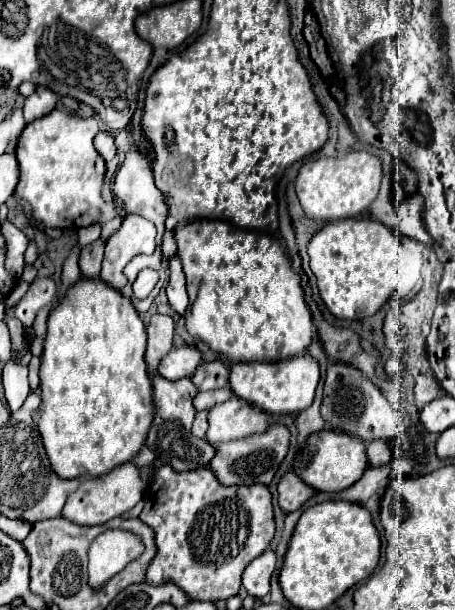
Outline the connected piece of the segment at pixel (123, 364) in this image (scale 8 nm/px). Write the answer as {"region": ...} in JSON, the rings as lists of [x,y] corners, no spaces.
{"region":[[[81,279],[77,285],[73,285],[69,289],[69,293],[65,295],[65,299],[59,303],[59,307],[55,307],[49,315],[49,323],[47,323],[47,337],[45,337],[45,349],[43,349],[43,363],[41,363],[41,405],[35,411],[35,425],[41,433],[45,451],[49,455],[51,467],[57,471],[57,475],[61,479],[75,479],[75,477],[101,477],[107,475],[109,471],[113,471],[115,467],[133,461],[141,447],[145,445],[147,439],[147,431],[153,423],[153,415],[155,415],[155,405],[153,405],[153,387],[151,387],[151,375],[147,375],[147,363],[145,363],[145,343],[147,343],[147,331],[145,331],[145,323],[139,317],[139,313],[135,311],[131,299],[123,297],[119,291],[107,287],[103,281],[91,281],[91,279]]]}

